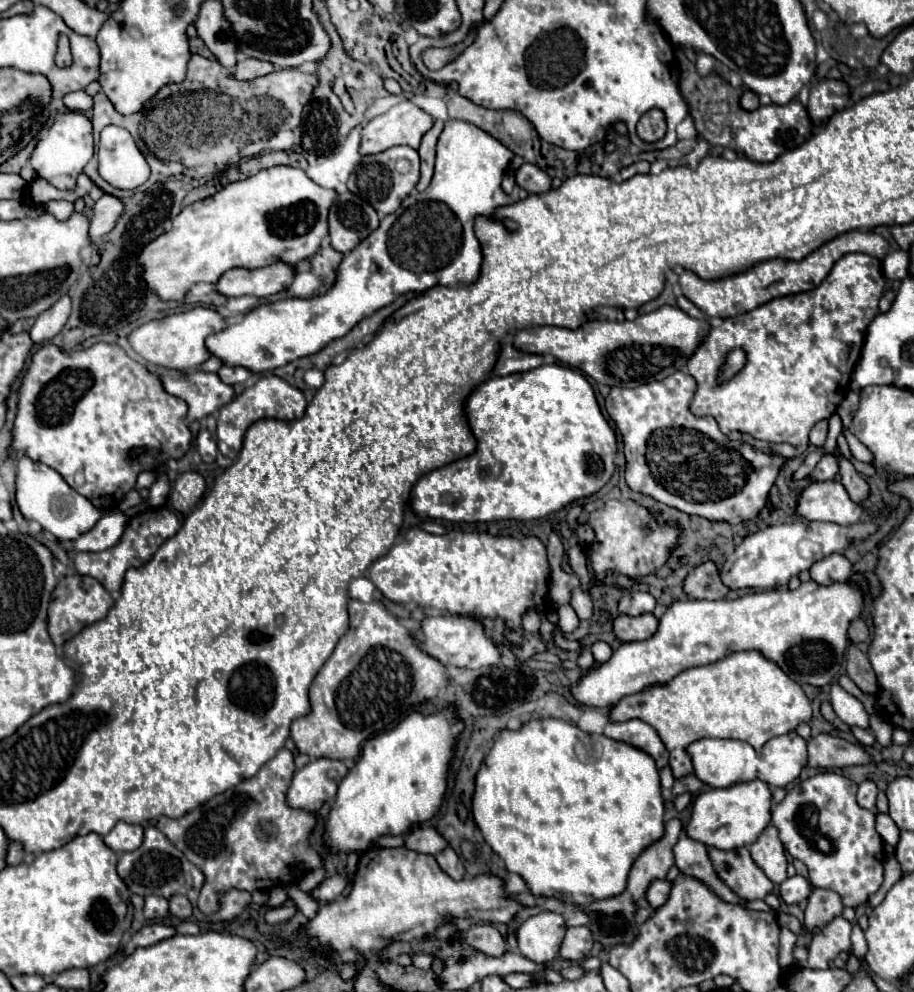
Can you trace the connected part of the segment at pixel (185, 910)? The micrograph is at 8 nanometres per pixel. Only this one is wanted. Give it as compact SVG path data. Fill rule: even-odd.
M184 895L170 897L170 913L176 915L178 919L188 919L192 915L192 905L190 905L188 897L184 897Z

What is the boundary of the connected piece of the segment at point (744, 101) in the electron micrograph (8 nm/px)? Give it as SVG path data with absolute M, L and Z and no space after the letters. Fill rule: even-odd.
M744 91L742 97L740 97L740 105L742 105L746 111L758 109L758 107L760 107L760 103L758 103L758 95L752 93L752 91Z

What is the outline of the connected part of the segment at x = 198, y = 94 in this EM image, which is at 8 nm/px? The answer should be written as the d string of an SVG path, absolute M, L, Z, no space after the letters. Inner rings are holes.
M282 69L282 71L274 71L274 73L270 73L270 75L264 75L262 79L256 79L256 81L246 81L246 85L244 83L238 83L238 89L234 89L234 91L240 91L240 95L228 95L228 93L216 93L216 91L184 91L184 93L174 93L174 95L170 95L170 97L166 97L160 105L156 103L156 105L150 105L148 109L146 109L146 113L144 111L140 111L140 113L134 113L134 115L120 115L116 109L114 109L114 105L106 99L106 95L102 93L102 91L98 91L96 93L96 97L94 97L94 117L92 117L92 125L94 125L94 141L98 141L98 133L106 127L106 125L118 125L118 127L126 127L130 133L132 133L132 137L134 137L134 141L136 141L136 145L140 147L140 151L144 153L144 157L148 159L148 163L150 163L150 167L152 167L152 175L150 175L150 179L140 187L140 191L144 191L146 187L150 187L150 185L154 185L154 183L158 183L158 181L166 181L170 175L176 175L176 173L184 173L184 175L190 175L190 177L204 177L204 175L212 175L212 173L220 173L222 169L226 169L226 167L231 165L237 165L241 159L240 149L242 147L246 147L246 145L250 145L250 143L254 143L254 141L258 141L258 139L264 139L264 137L270 137L278 127L282 127L282 125L288 125L288 127L296 127L296 125L300 125L300 121L302 121L302 109L304 109L304 105L312 99L312 89L318 85L318 77L314 75L314 73L304 73L304 71L298 71L298 69Z

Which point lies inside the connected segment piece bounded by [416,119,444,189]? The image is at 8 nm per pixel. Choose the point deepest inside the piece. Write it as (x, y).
(427, 150)

